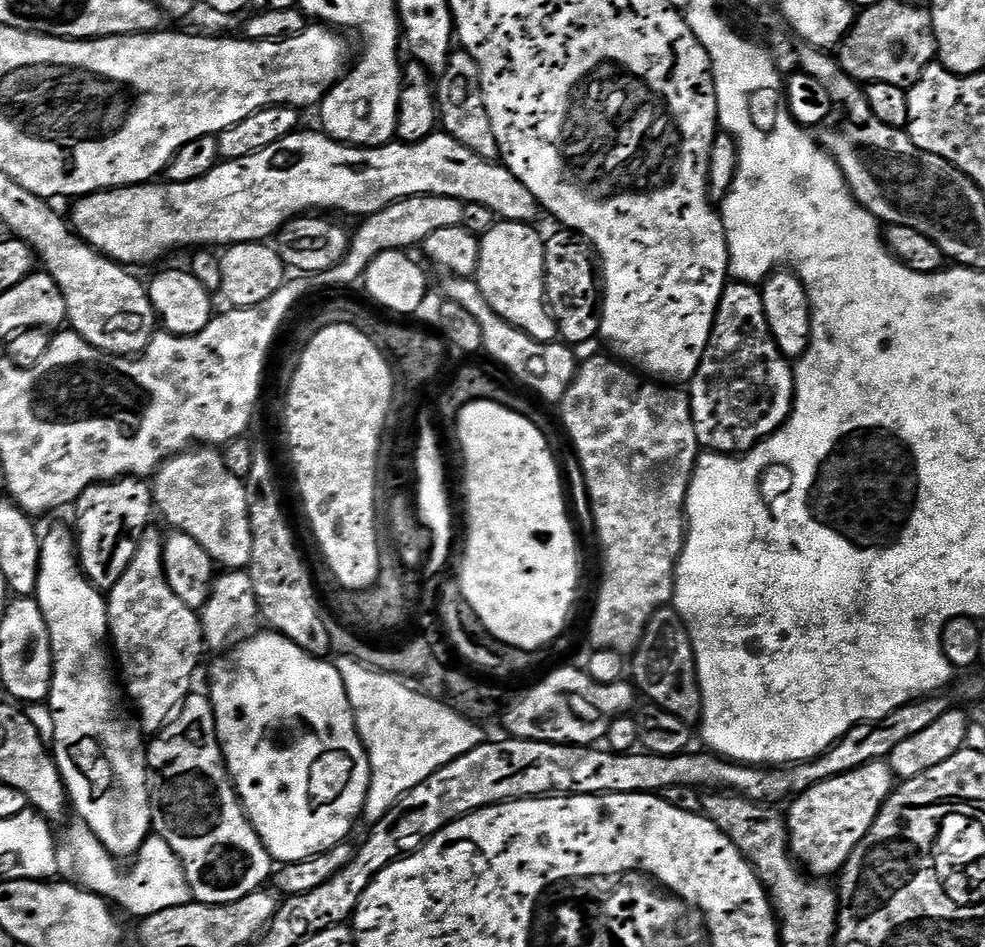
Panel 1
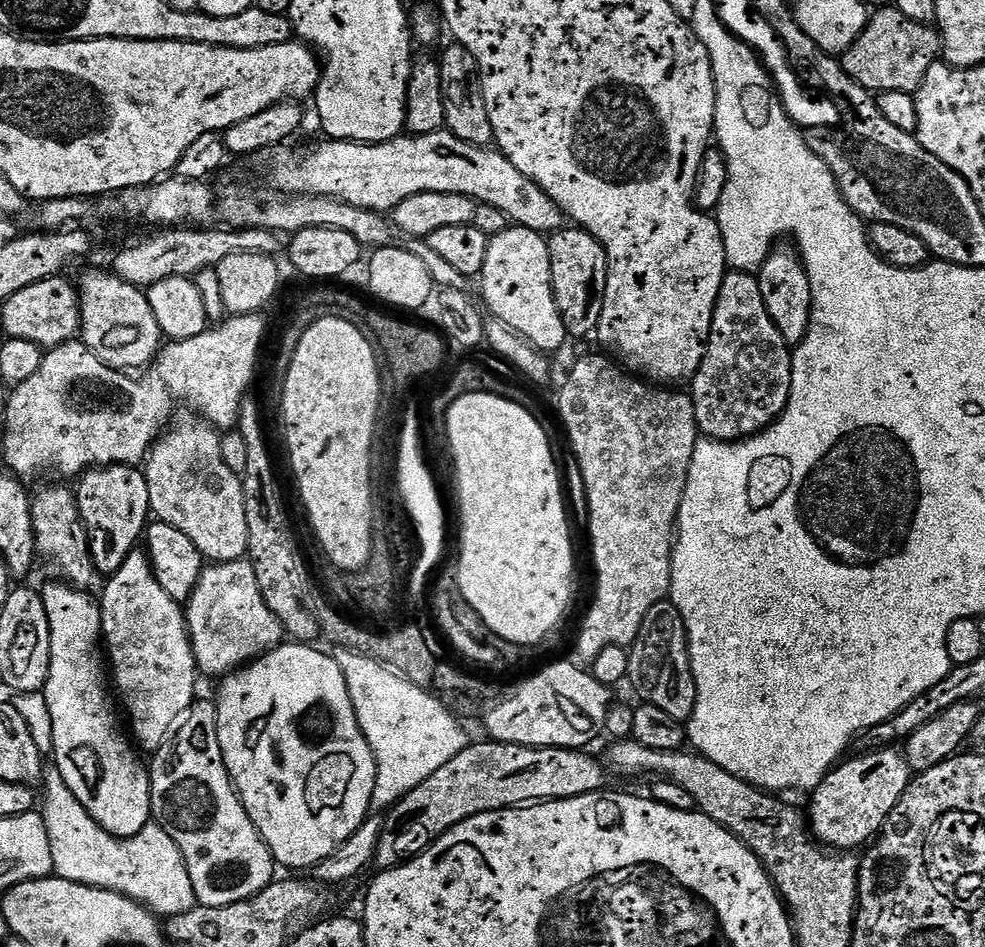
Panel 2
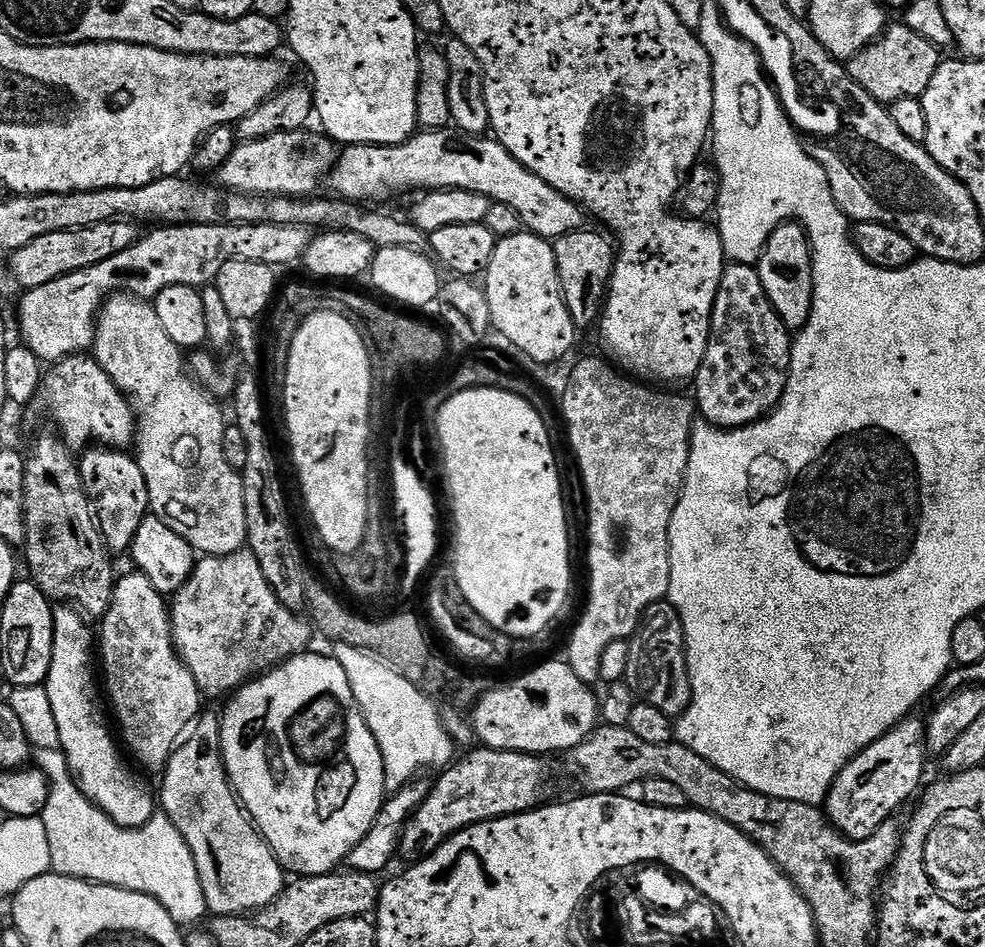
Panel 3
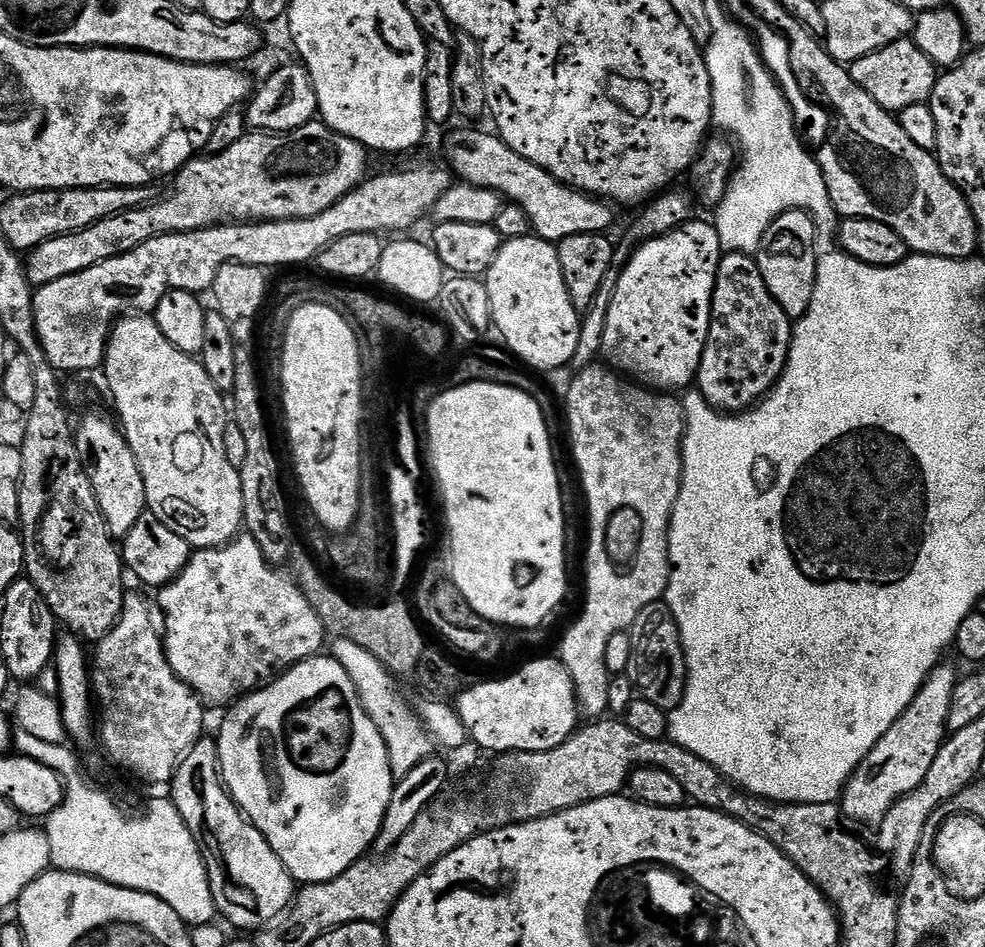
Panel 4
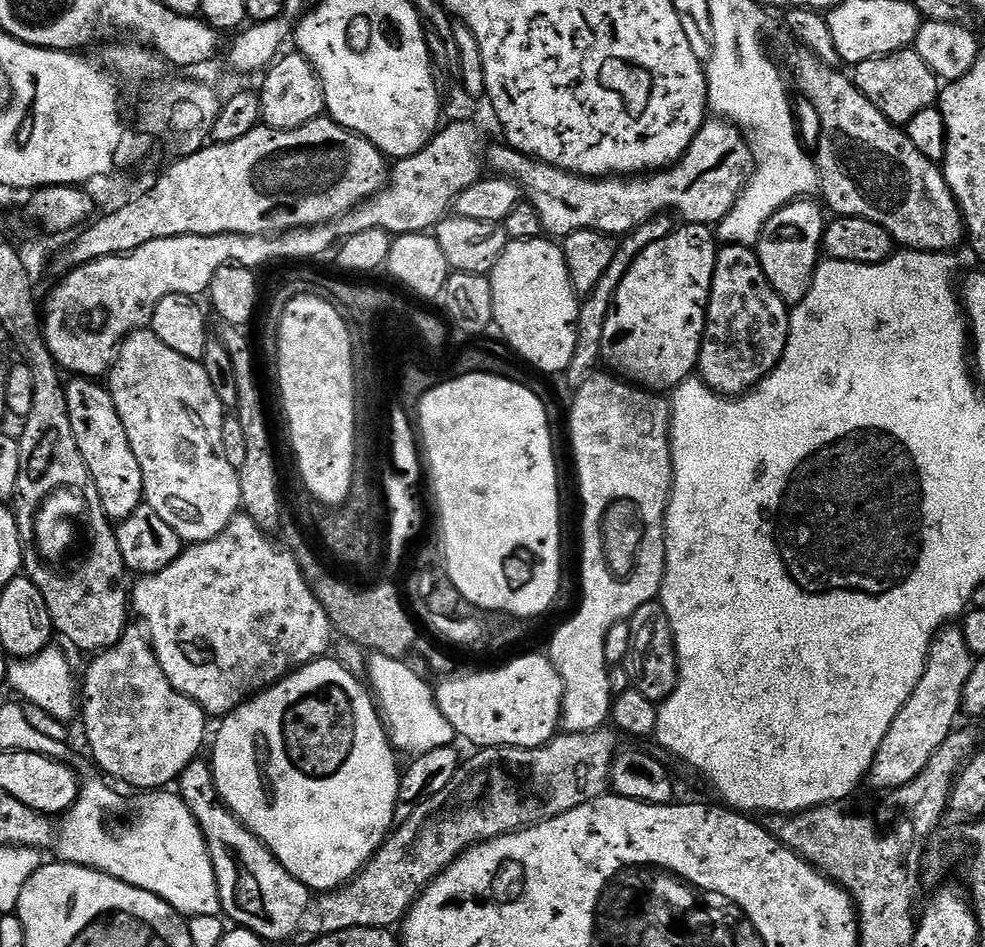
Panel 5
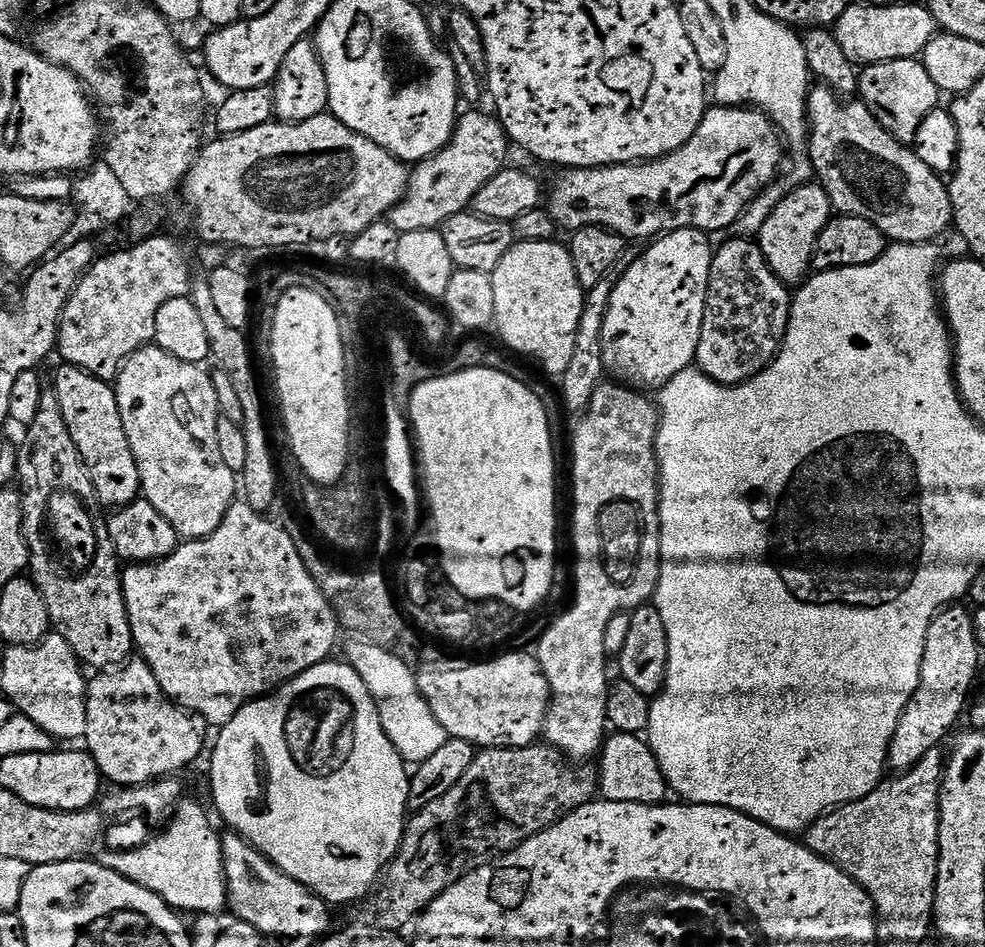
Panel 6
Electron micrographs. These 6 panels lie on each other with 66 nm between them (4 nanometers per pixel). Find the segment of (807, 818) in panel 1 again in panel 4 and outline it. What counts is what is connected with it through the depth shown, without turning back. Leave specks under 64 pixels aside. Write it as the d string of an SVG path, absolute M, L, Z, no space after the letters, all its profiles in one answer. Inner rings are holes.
M947 662L937 664L925 678L914 702L910 702L890 730L878 738L874 750L862 758L842 793L842 812L849 821L861 820L871 826L879 825L896 800L901 800L910 794L910 790L918 790L918 786L922 786L922 778L926 778L930 765L934 758L938 758L938 750L946 739L950 702L954 698L957 679L958 671L954 665Z

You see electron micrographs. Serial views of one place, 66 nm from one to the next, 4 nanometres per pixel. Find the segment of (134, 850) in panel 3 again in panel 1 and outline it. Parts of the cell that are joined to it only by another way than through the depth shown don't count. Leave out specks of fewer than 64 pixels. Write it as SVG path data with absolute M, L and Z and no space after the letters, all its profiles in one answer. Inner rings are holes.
M80 820L72 823L61 837L59 835L56 857L59 873L63 877L70 878L74 874L77 883L87 891L111 903L116 902L140 920L172 906L189 904L192 900L189 880L185 876L179 856L174 854L173 848L164 839L155 834L149 835L141 846L131 861L132 866L121 872L119 861L105 850L98 837L90 830L87 821Z

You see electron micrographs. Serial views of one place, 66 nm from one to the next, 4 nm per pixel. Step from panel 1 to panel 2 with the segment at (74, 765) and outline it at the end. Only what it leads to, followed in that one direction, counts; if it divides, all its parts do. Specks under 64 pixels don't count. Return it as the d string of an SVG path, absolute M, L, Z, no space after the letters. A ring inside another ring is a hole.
M51 582L42 588L46 618L50 622L50 674L42 693L49 704L53 719L54 767L61 772L66 786L109 834L119 838L134 836L152 820L152 778L149 769L136 757L133 741L120 733L116 712L108 701L106 684L106 656L102 651L102 622L100 606L87 591L63 582Z

